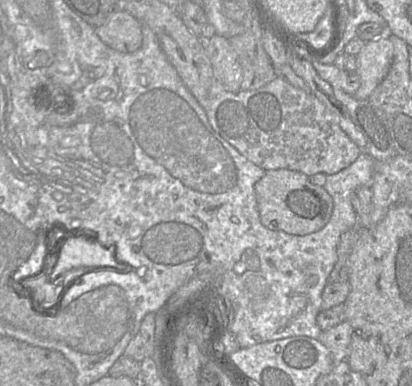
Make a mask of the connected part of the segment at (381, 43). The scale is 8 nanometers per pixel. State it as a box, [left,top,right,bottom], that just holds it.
[354,32,394,100]

